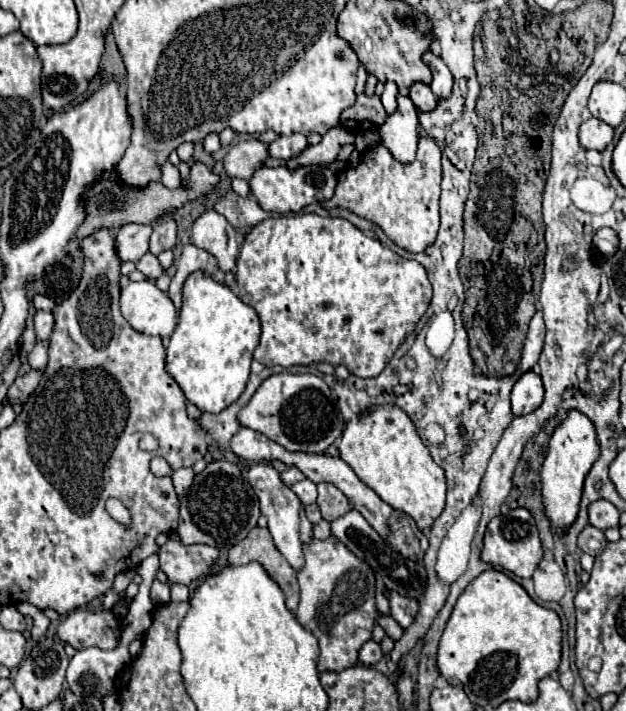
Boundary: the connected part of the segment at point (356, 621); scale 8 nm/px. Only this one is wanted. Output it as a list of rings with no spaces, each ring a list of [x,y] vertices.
[[[314,539],[304,545],[306,565],[298,573],[300,605],[296,609],[298,623],[312,631],[320,643],[318,671],[340,673],[358,663],[360,647],[372,637],[376,623],[374,605],[374,573],[354,553],[350,553],[338,539]]]

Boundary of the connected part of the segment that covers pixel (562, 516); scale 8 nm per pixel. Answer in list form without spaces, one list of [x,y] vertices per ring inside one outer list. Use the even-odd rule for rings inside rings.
[[[570,411],[568,417],[556,427],[554,435],[550,437],[548,453],[546,453],[546,459],[540,467],[544,511],[546,511],[546,517],[558,537],[562,537],[566,533],[566,529],[578,517],[584,479],[586,479],[590,467],[594,465],[594,461],[598,459],[598,455],[600,455],[600,447],[596,441],[594,425],[580,411]]]

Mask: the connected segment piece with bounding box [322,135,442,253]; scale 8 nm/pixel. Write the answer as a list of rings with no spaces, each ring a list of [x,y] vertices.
[[[428,135],[420,137],[416,161],[400,163],[382,145],[370,147],[368,153],[360,153],[356,167],[344,167],[338,171],[338,185],[334,197],[322,201],[324,209],[346,207],[356,215],[378,225],[398,247],[410,253],[422,253],[438,235],[438,199],[442,183],[442,151]]]

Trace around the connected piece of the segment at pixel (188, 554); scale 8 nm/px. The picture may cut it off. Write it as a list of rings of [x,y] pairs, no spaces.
[[[168,539],[158,557],[160,569],[170,583],[190,585],[194,579],[200,579],[210,571],[218,559],[218,549],[210,545],[184,545],[180,539]]]

